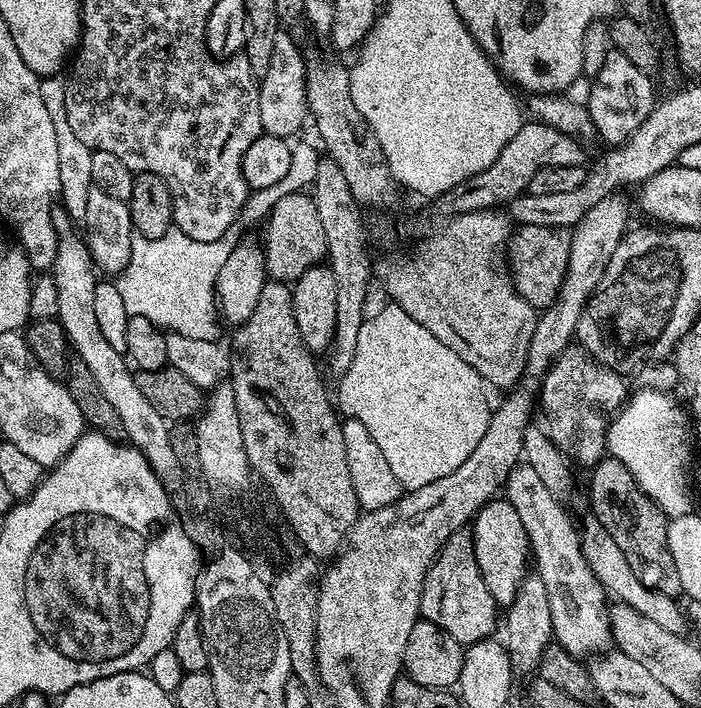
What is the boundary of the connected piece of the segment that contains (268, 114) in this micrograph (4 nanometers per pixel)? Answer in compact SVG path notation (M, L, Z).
M277 31L274 38L274 51L270 54L270 66L266 74L259 77L260 101L258 111L262 114L264 132L270 136L292 138L292 135L309 119L308 95L306 94L306 78L308 68L306 56L300 53L300 48L289 33Z

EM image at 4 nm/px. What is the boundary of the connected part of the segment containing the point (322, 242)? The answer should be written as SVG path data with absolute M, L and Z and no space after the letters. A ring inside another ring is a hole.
M307 191L288 194L279 199L267 216L263 228L265 270L271 279L281 282L299 281L300 276L306 274L306 270L317 267L328 255L322 218L318 218L318 206Z

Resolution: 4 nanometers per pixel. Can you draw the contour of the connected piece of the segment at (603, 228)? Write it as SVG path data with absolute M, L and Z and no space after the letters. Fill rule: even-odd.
M613 194L602 199L574 226L566 278L555 302L539 313L534 326L534 338L530 338L528 361L522 381L522 388L528 392L535 393L540 388L549 366L573 343L582 310L588 305L588 299L600 284L618 242L628 230L628 202L620 195L622 194Z

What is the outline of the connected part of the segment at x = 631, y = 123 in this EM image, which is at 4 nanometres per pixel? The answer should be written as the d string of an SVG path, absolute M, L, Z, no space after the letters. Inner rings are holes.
M613 50L606 62L602 62L602 70L598 70L596 77L591 79L586 107L596 127L597 137L601 141L604 139L605 145L624 144L632 137L634 130L646 122L658 103L658 95L652 89L652 83L653 77L638 70L638 66L634 66L626 54Z

